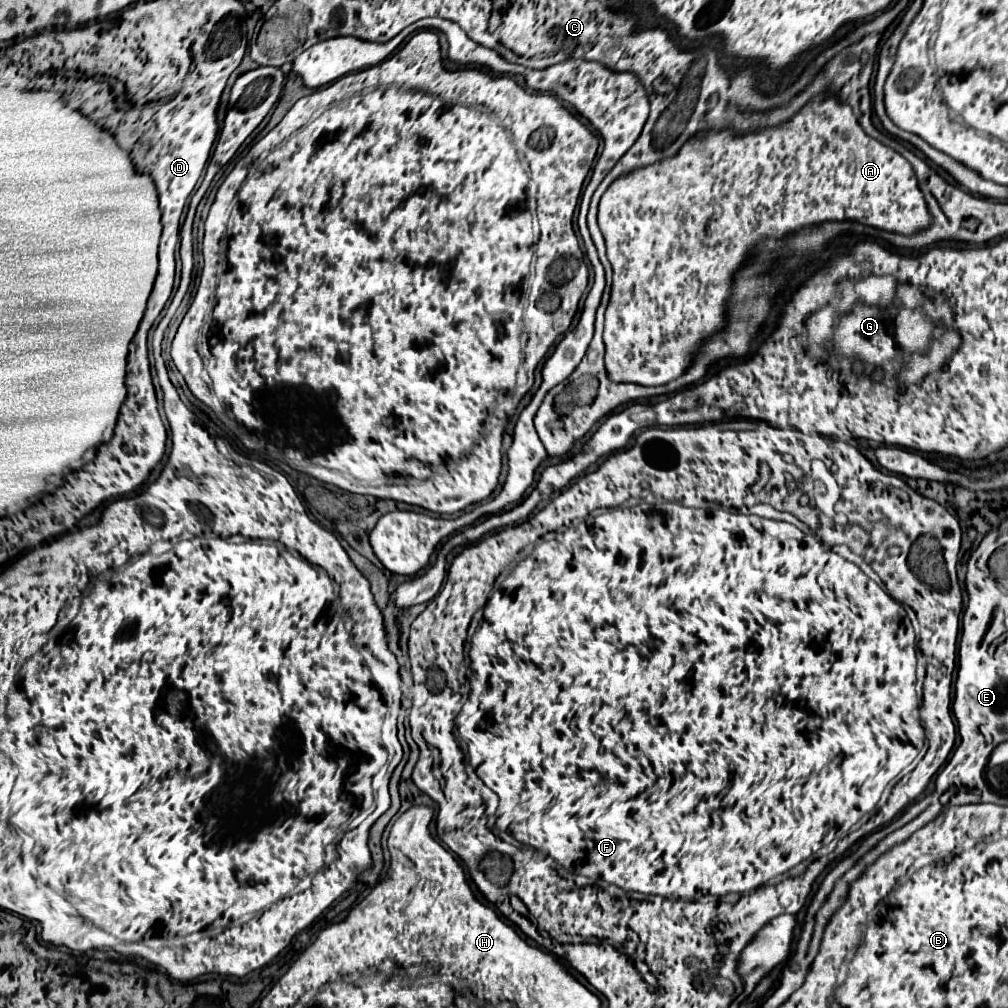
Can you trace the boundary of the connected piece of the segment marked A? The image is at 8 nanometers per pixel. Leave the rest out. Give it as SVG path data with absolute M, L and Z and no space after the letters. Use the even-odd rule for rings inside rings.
M834 95L810 101L778 129L744 137L734 137L728 131L700 135L686 143L674 159L664 159L616 179L598 207L598 225L614 269L604 327L610 379L664 385L682 375L704 339L724 327L724 305L732 275L754 245L764 235L780 239L788 231L828 219L852 219L904 235L930 225L930 213L910 163L894 149L868 137L852 109L838 103ZM714 205L722 207L722 215L710 227Z

